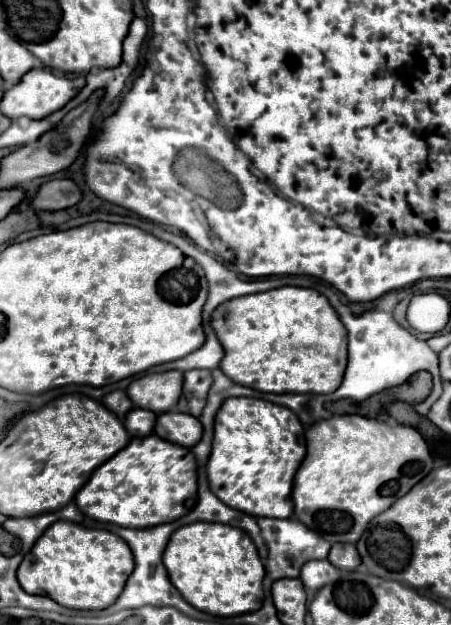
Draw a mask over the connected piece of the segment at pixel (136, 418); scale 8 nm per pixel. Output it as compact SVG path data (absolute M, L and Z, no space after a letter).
M134 408L126 416L124 424L126 424L126 430L132 438L144 438L154 432L154 420L156 420L154 412L144 410L144 408Z

